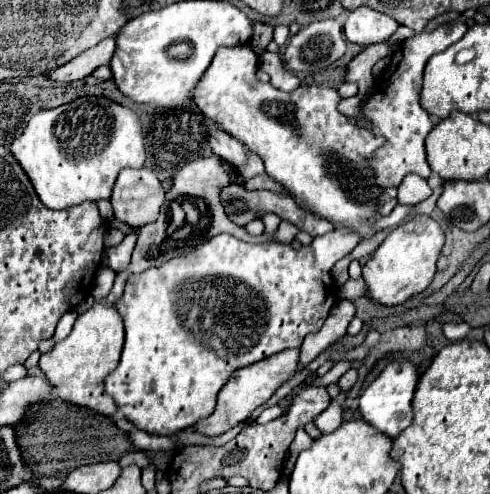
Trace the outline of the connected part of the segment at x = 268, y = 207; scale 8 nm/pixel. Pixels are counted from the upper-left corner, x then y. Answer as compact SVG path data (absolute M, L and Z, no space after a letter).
M230 183L222 191L222 205L224 205L230 221L234 221L240 227L246 227L254 219L260 219L260 215L264 215L264 213L276 213L280 219L294 223L300 231L306 231L312 237L326 235L328 231L332 231L332 225L328 225L328 221L320 221L318 217L312 217L312 213L304 213L304 209L300 209L292 197L280 195L280 193L274 193L274 191L246 191L242 185Z

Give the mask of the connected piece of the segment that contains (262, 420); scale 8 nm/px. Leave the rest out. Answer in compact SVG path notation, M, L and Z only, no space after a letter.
M279 405L272 406L267 408L261 412L261 414L257 417L256 422L258 424L265 424L271 420L276 419L280 415L282 415L283 409Z

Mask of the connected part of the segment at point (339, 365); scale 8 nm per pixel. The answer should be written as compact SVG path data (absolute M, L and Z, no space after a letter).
M340 361L335 363L328 373L324 376L318 377L311 384L328 386L332 383L336 383L338 379L352 367L352 363L353 361Z

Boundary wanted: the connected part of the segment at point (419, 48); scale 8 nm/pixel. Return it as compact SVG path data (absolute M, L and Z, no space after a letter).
M462 21L442 23L434 31L422 31L406 41L394 51L386 79L384 75L376 79L374 91L366 101L364 115L370 121L370 129L376 135L384 135L386 143L372 155L372 169L378 175L382 187L398 187L402 179L410 173L416 173L424 179L430 177L430 165L426 161L426 137L434 129L430 115L420 107L420 87L422 87L422 73L428 59L434 53L444 51L452 43L460 41L466 33L466 25Z

